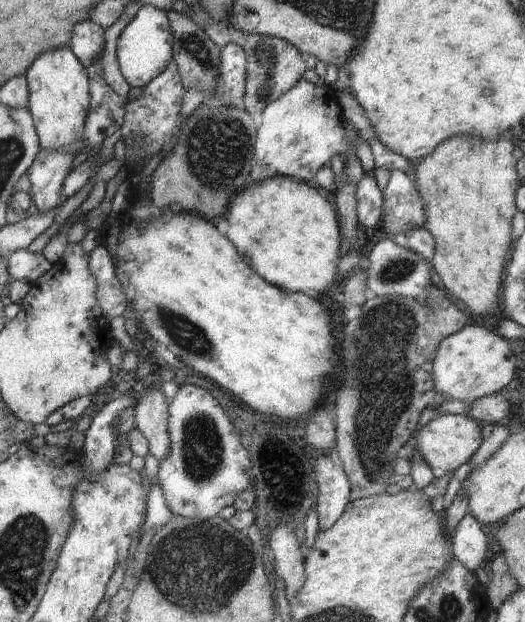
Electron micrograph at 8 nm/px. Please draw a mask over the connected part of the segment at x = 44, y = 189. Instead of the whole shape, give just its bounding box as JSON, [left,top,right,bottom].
[27,149,77,213]

